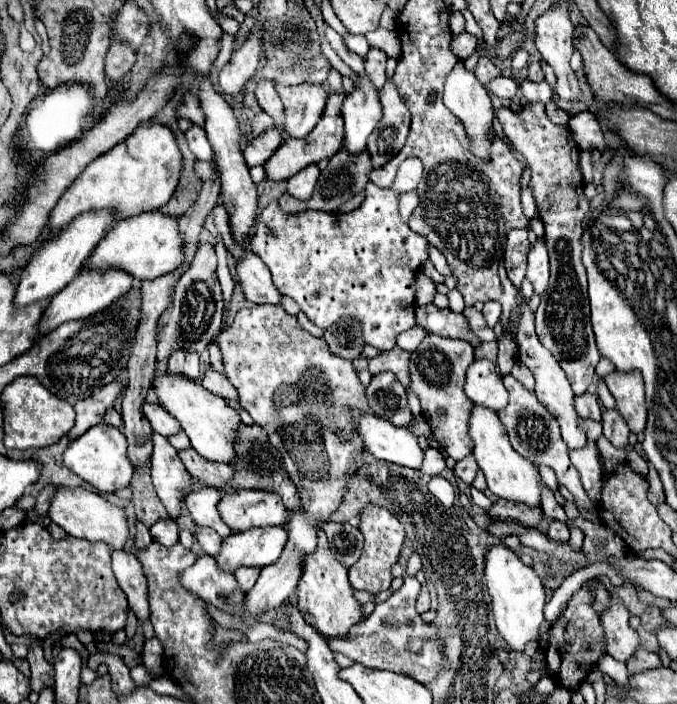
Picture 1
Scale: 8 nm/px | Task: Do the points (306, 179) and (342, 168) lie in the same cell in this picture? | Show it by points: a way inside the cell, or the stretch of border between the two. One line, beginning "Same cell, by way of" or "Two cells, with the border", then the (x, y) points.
Two cells, with the border (286, 194), (287, 196), (292, 196), (302, 201), (310, 200), (310, 197), (314, 192), (318, 177), (320, 176), (321, 172)

